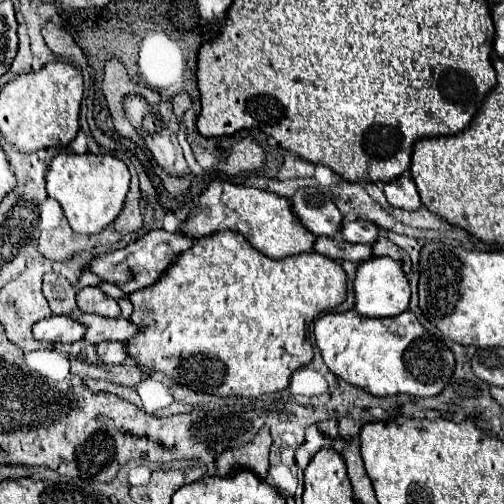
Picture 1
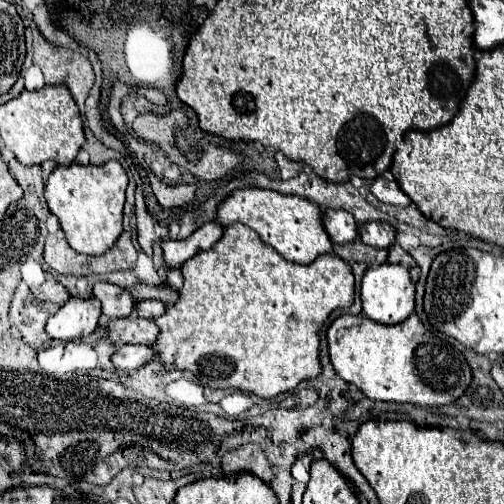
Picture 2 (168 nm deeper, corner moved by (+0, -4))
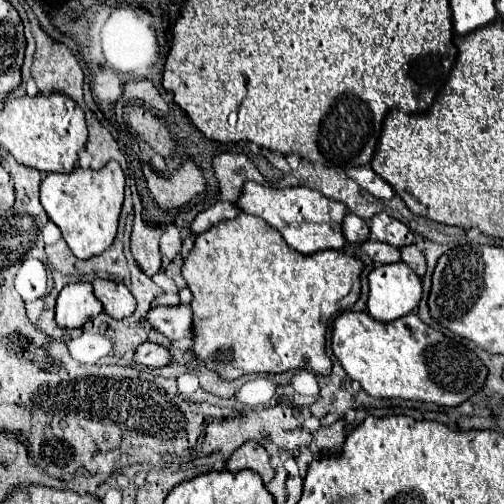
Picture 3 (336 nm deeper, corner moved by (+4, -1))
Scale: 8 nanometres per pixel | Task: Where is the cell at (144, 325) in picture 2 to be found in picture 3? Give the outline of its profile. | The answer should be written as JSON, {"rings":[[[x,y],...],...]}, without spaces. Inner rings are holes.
{"rings":[[[157,306],[147,314],[147,322],[163,332],[171,342],[173,340],[191,340],[191,326],[193,326],[193,310],[191,306]]]}

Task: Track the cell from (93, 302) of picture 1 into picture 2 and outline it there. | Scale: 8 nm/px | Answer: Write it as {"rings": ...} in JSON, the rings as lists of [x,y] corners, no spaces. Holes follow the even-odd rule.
{"rings":[[[95,283],[93,297],[101,301],[101,311],[109,319],[129,317],[133,311],[133,299],[127,293],[127,289],[121,289],[113,283]]]}

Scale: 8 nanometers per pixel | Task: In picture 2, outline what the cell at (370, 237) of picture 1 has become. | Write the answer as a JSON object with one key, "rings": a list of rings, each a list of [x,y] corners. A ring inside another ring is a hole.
{"rings":[[[369,221],[359,225],[359,241],[369,247],[383,247],[387,249],[395,241],[395,229],[389,223]]]}

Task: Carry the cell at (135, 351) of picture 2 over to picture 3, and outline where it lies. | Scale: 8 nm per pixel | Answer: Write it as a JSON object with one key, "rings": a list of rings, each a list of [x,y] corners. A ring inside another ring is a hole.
{"rings":[[[143,342],[143,344],[135,350],[133,360],[135,360],[137,364],[149,366],[149,368],[161,368],[161,366],[171,364],[171,352],[169,352],[165,346],[161,346],[161,344]]]}

